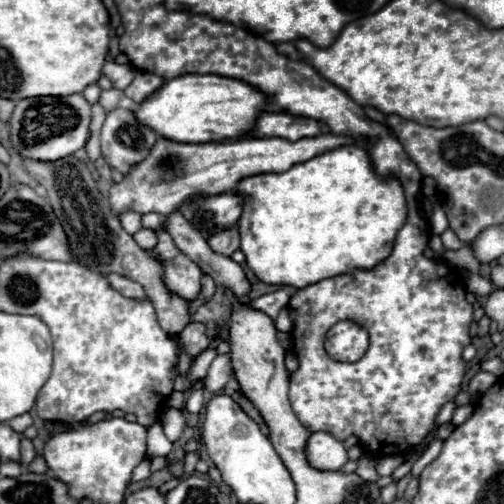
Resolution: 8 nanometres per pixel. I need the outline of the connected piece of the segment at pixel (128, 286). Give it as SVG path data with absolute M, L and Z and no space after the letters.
M112 273L112 275L106 275L106 279L108 279L110 285L112 285L116 291L120 291L124 297L140 299L140 301L148 299L148 297L146 297L146 291L142 289L142 285L138 285L136 281L132 281L132 279L128 279L128 277L122 277L122 275Z

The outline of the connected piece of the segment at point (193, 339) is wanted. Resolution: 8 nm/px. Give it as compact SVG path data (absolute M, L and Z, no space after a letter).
M198 321L188 323L184 327L184 331L178 335L178 341L184 345L184 349L186 349L186 353L188 353L190 359L196 359L212 343L210 335L206 333L206 325L204 323L198 323Z

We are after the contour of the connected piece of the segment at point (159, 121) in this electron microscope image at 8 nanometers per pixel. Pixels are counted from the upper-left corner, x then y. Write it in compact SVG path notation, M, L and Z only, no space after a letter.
M182 75L166 81L160 91L150 95L136 111L136 117L158 135L172 141L232 141L254 129L254 117L264 113L268 103L270 99L266 93L246 85L246 81L222 75Z

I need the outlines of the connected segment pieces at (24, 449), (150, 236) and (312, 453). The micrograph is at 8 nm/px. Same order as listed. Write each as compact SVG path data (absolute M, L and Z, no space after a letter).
M22 439L22 445L20 445L20 461L22 461L22 465L28 467L34 459L36 459L36 451L32 447L32 441L30 439Z
M140 229L134 235L134 241L144 249L144 251L152 251L158 245L158 235L154 229Z
M312 433L306 441L306 459L318 471L338 471L346 461L346 447L330 433Z

